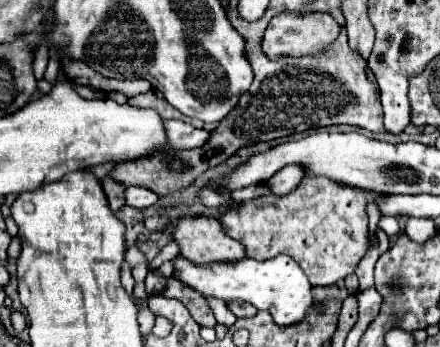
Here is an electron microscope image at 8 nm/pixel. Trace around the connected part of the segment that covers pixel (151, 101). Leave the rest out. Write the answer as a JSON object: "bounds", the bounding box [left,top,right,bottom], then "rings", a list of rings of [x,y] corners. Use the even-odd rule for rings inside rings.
{"bounds":[128,88,204,128],"rings":[[[152,88],[150,92],[144,92],[144,94],[140,94],[140,96],[130,98],[128,104],[130,104],[130,106],[138,106],[138,108],[152,108],[152,110],[156,110],[162,118],[176,118],[176,120],[188,122],[188,124],[192,124],[192,126],[196,126],[196,128],[204,128],[204,122],[200,122],[200,120],[196,120],[196,118],[188,118],[188,116],[180,114],[176,108],[168,106],[168,102],[164,102],[164,96],[162,96],[156,88]]]}

